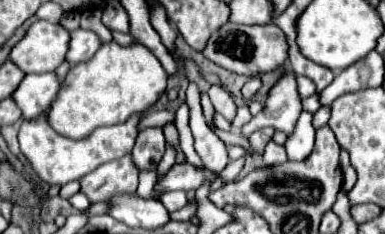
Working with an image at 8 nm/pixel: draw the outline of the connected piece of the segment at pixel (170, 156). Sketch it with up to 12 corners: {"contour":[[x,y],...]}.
{"contour":[[168,143],[164,157],[158,165],[158,175],[172,167],[176,161],[176,151]]}

